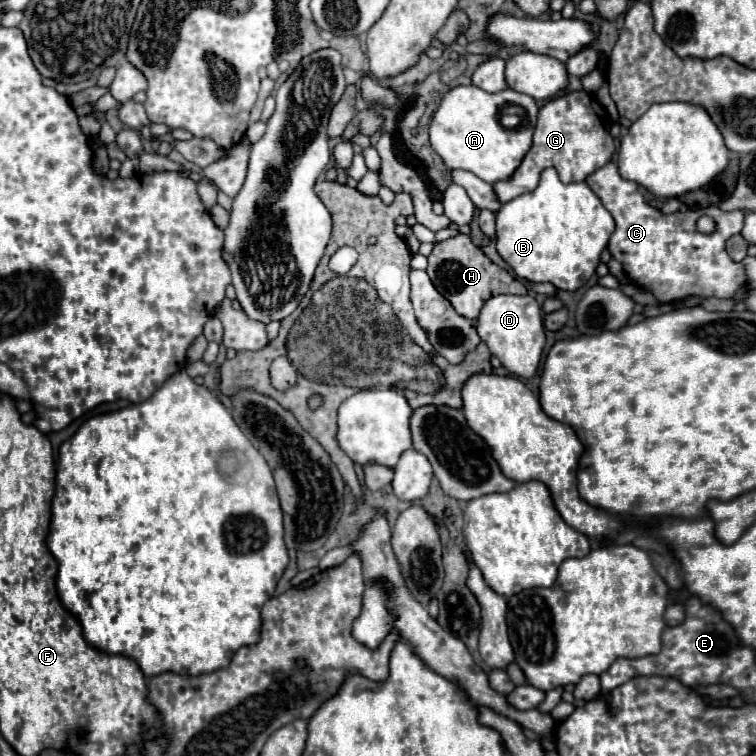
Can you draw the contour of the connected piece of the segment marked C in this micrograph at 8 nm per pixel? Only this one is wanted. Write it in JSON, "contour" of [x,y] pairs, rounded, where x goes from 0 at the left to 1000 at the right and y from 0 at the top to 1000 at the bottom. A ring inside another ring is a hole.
{"contour":[[[803,214],[798,222],[779,230],[776,243],[813,291],[813,307],[803,325],[808,339],[824,349],[824,357],[837,376],[864,386],[872,399],[903,397],[909,392],[967,394],[985,378],[985,352],[970,347],[959,331],[959,320],[983,302],[985,286],[980,278],[954,280],[948,272],[938,272],[927,278],[874,283],[851,265],[840,241],[821,235],[813,214]],[[930,283],[946,291],[943,310],[919,304],[919,291]]]}

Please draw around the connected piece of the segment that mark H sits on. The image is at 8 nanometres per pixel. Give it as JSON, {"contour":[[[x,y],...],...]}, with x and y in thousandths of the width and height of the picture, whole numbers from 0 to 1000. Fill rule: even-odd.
{"contour":[[[604,310],[594,317],[575,323],[575,328],[567,339],[565,362],[573,373],[573,378],[578,381],[578,386],[583,392],[589,392],[599,402],[599,407],[615,421],[631,421],[642,397],[647,397],[649,392],[697,389],[694,376],[687,368],[676,365],[668,354],[660,354],[657,349],[652,349],[639,336],[639,331],[623,320],[623,315],[618,310]]]}

